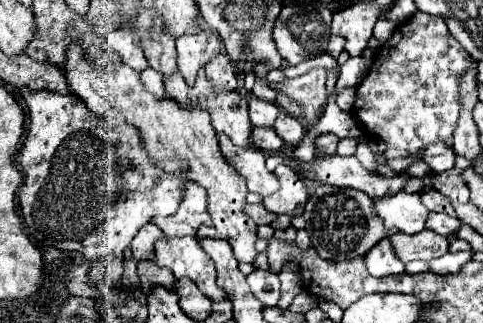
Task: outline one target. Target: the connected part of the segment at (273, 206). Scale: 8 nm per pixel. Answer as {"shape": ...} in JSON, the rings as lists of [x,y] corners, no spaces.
{"shape":[[[278,165],[274,169],[274,175],[280,181],[280,189],[274,195],[264,199],[264,207],[278,215],[282,215],[282,213],[290,215],[290,217],[302,215],[302,209],[308,201],[308,193],[306,193],[302,179],[288,165]]]}

